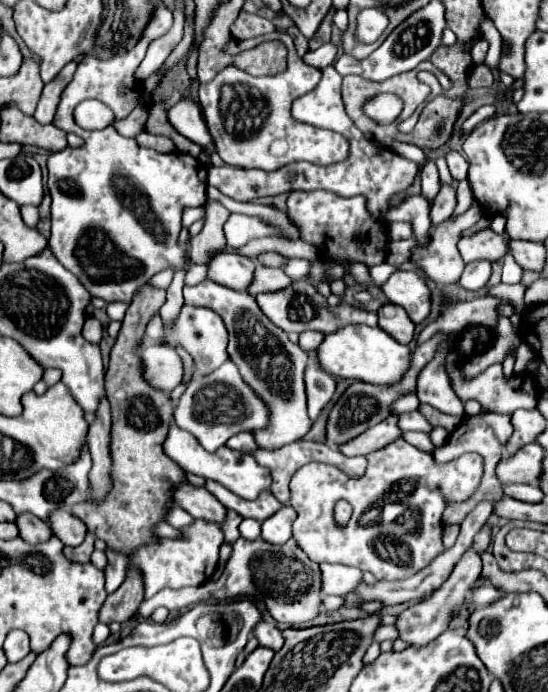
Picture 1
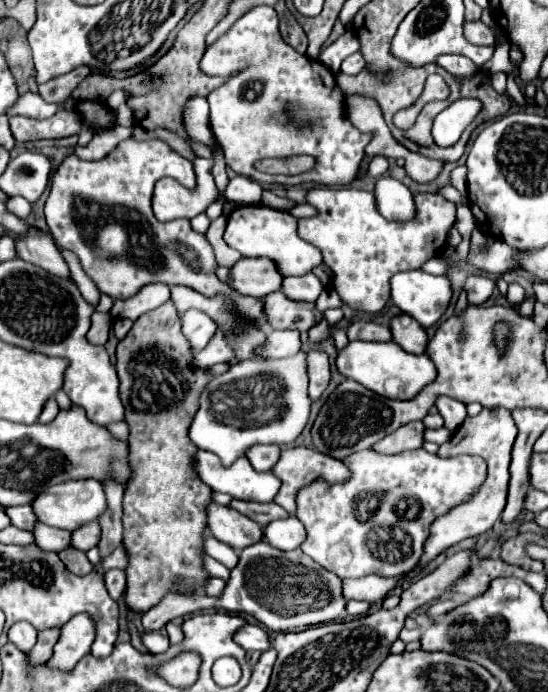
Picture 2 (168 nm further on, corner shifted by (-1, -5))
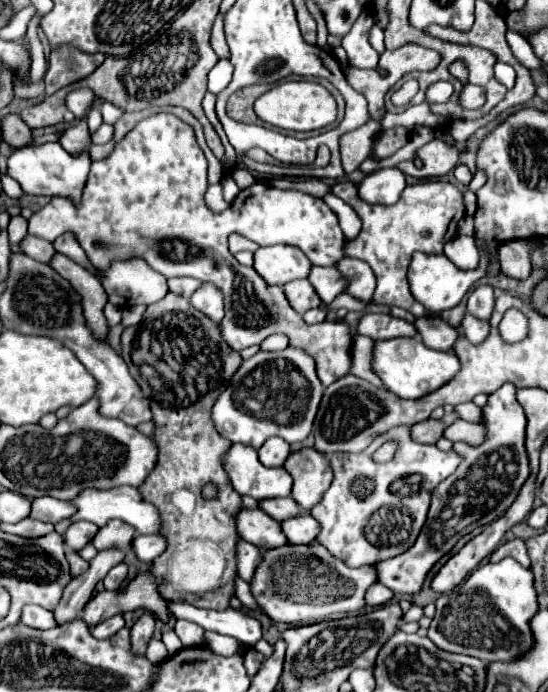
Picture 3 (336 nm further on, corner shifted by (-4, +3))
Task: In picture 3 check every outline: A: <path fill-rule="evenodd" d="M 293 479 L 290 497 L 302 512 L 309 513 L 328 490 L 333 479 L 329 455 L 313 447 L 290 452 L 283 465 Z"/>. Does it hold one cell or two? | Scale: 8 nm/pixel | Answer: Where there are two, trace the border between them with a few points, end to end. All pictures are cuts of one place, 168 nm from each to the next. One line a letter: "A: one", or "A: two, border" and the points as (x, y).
A: one

